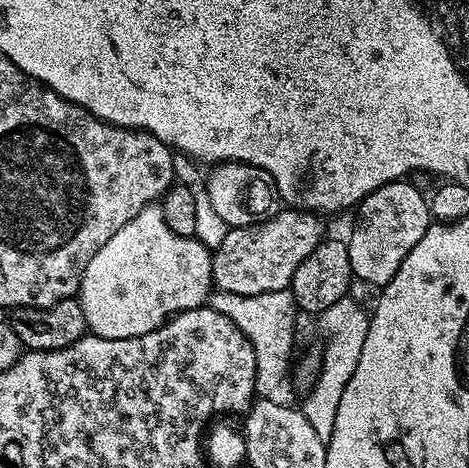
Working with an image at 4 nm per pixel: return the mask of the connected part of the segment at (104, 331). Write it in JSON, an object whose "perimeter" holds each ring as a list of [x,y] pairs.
{"perimeter":[[[150,204],[91,256],[81,278],[79,301],[92,333],[123,340],[159,328],[174,314],[206,305],[213,289],[211,250],[197,237],[175,236],[163,220],[160,205]]]}

